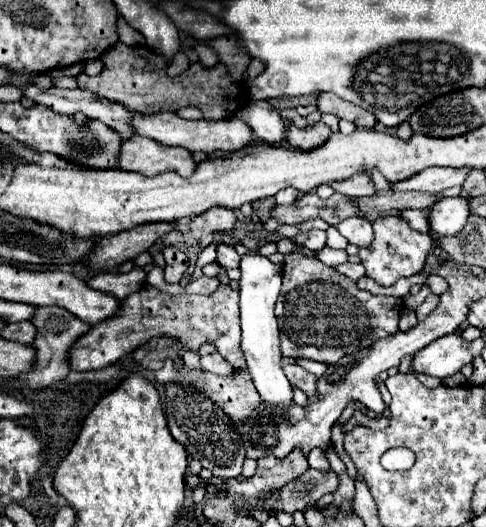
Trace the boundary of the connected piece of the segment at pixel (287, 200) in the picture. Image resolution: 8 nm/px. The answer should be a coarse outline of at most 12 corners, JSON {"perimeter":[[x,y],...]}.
{"perimeter":[[283,188],[275,194],[277,204],[291,204],[299,190]]}

